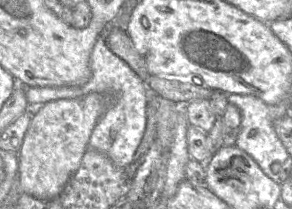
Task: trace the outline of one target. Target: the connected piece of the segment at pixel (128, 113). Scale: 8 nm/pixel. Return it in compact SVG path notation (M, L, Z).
M103 33L95 42L89 65L91 77L81 86L24 87L26 99L31 106L27 111L35 113L38 107L54 100L74 99L92 92L102 94L106 98L106 110L96 123L88 146L108 156L117 167L125 169L132 163L146 129L149 89L130 66L109 49Z

